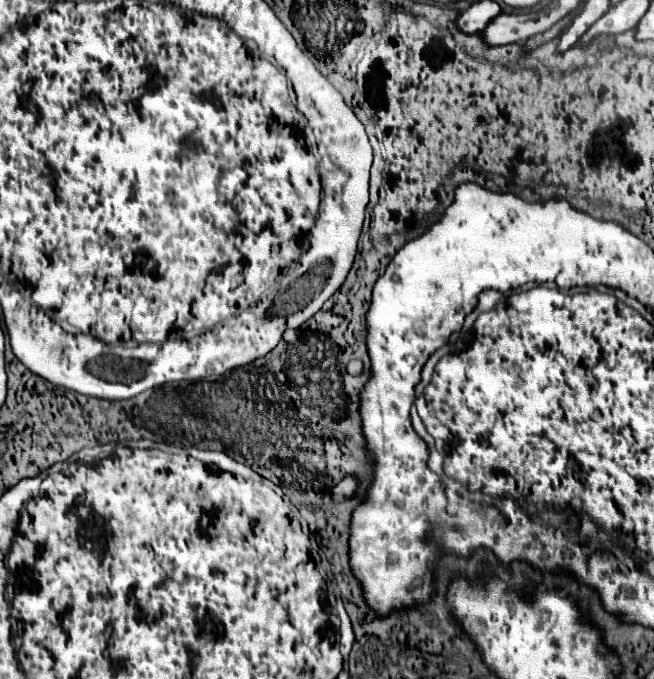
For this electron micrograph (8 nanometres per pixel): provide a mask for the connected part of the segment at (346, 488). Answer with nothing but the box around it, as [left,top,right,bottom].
[331,475,359,501]

